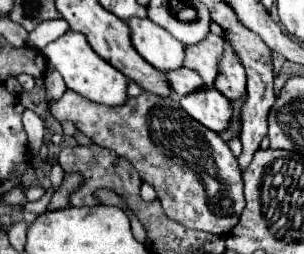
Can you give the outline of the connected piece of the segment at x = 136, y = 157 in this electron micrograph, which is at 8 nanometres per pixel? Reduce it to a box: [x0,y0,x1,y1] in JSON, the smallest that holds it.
[49,90,245,234]

